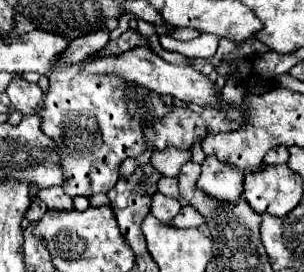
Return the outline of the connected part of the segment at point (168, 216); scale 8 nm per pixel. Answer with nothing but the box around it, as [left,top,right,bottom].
[150,192,182,222]

